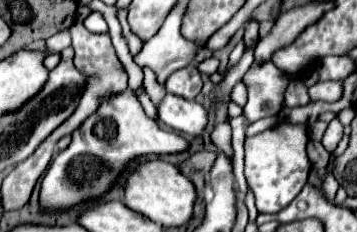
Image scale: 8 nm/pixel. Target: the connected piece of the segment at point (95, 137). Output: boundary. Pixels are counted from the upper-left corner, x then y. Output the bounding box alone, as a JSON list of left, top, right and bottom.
[41,89,191,211]

